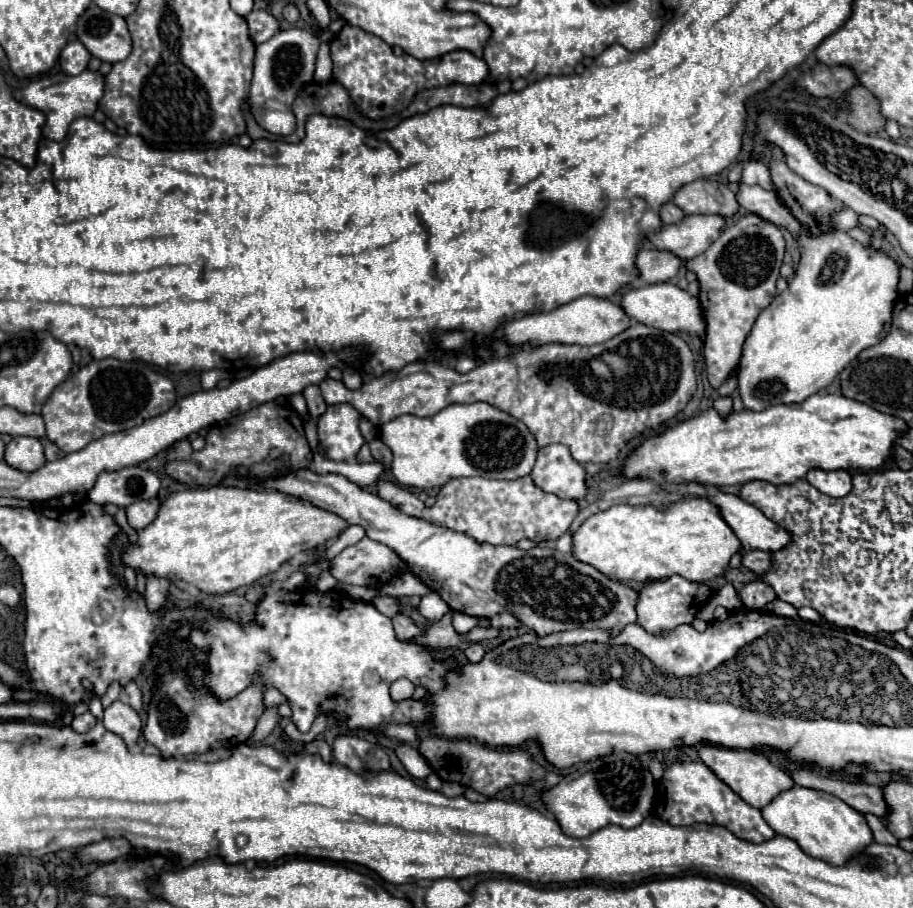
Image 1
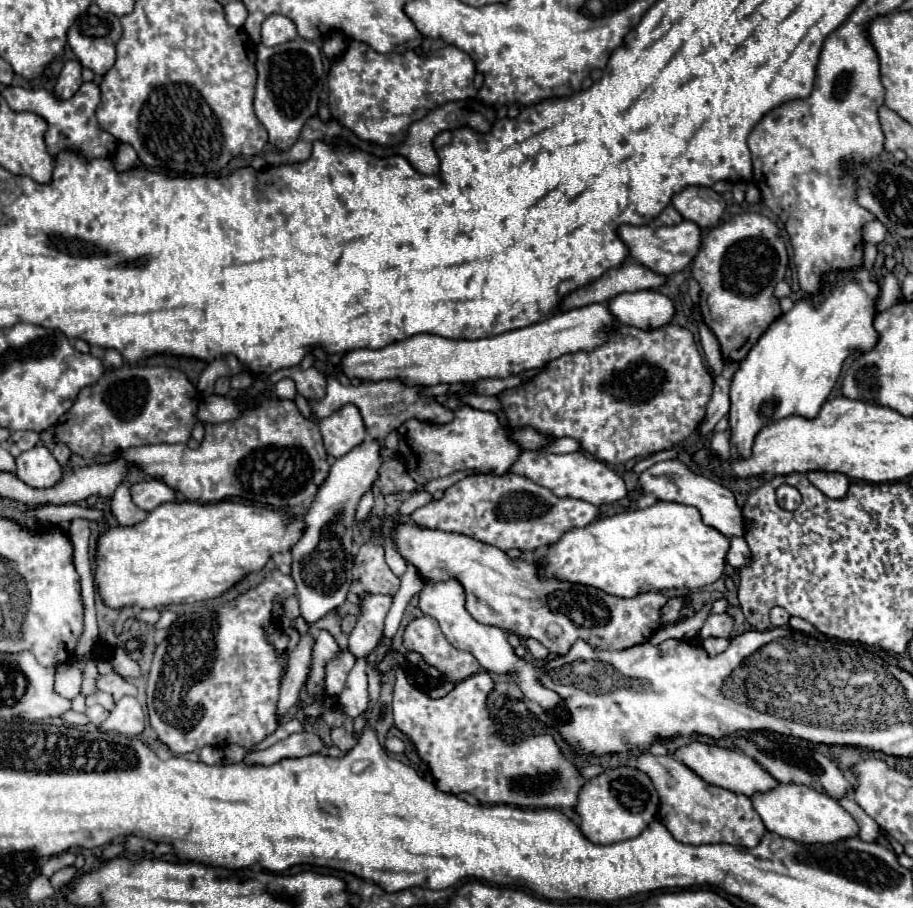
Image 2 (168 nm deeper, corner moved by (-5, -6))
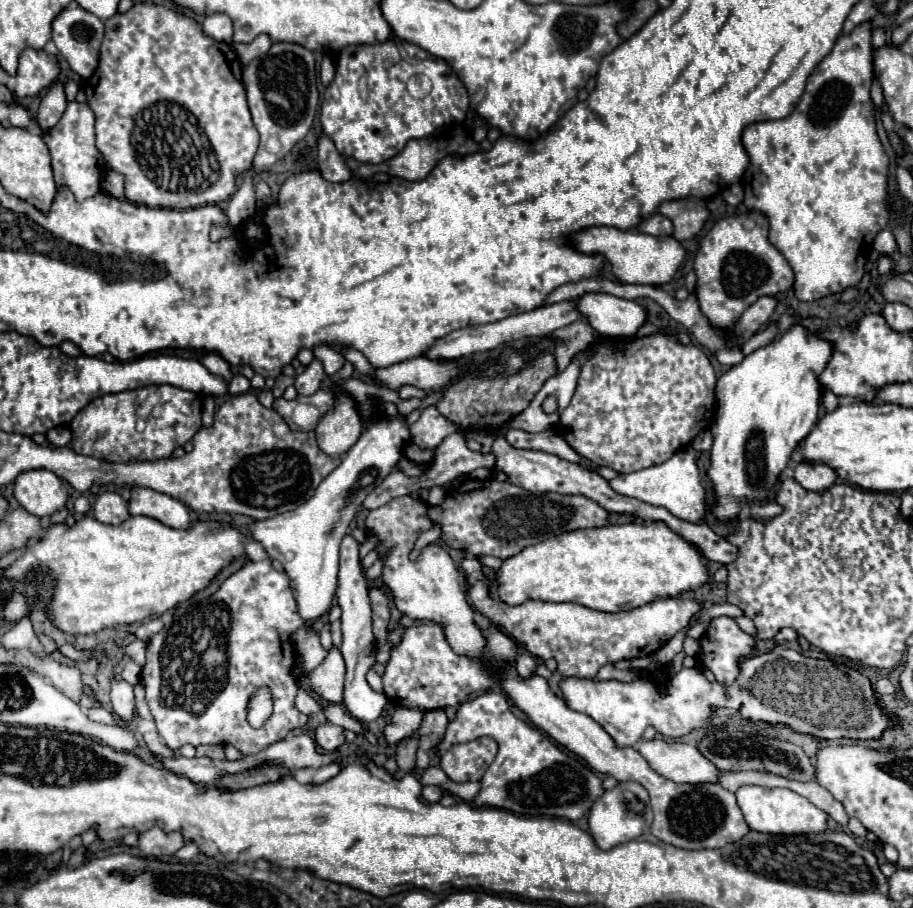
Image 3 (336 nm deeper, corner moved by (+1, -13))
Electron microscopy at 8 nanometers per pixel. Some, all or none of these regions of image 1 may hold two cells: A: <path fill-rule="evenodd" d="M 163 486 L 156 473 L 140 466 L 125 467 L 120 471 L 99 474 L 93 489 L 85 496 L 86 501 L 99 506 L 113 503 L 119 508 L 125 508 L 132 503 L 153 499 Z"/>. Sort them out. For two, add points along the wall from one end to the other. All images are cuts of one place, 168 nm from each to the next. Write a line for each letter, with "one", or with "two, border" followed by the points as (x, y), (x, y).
A: one

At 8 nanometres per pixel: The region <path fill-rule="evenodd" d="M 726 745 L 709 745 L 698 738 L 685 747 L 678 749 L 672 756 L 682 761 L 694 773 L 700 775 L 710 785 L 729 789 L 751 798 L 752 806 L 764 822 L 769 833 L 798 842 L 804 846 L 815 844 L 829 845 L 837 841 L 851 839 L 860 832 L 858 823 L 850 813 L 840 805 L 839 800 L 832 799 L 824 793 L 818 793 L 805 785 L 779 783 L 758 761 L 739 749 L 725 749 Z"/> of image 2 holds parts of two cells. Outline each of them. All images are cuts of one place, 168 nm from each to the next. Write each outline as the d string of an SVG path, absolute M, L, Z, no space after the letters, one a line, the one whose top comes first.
M695 738L693 742L681 747L672 756L678 761L682 761L684 765L687 765L710 785L729 789L733 793L746 795L748 798L752 798L756 793L766 793L778 787L779 782L753 757L746 755L739 749L734 749L732 746L728 746L730 749L725 749L725 746L724 744L721 746L709 745Z
M779 783L772 791L756 793L751 801L769 833L776 833L804 846L829 845L856 837L860 832L858 823L840 805L839 800L818 793L805 785Z

